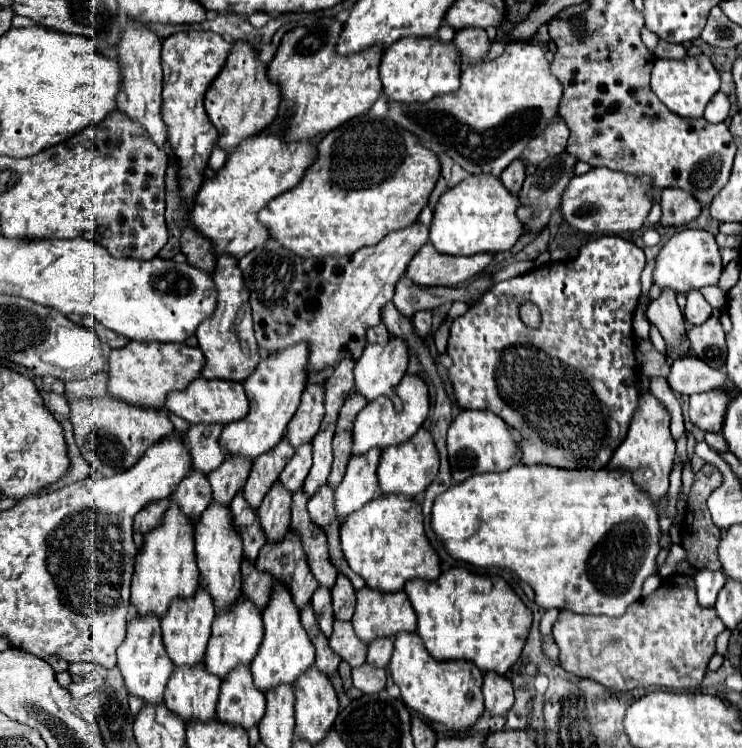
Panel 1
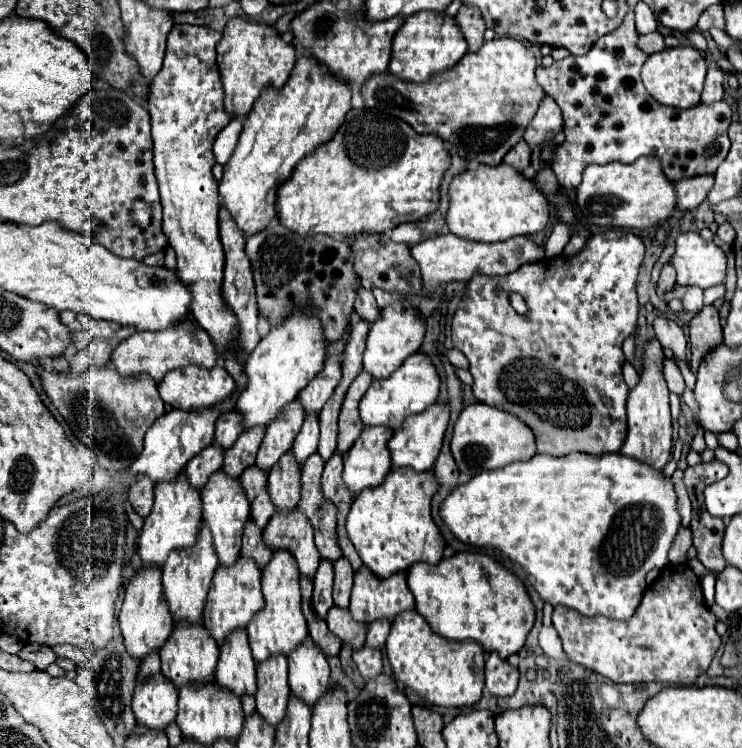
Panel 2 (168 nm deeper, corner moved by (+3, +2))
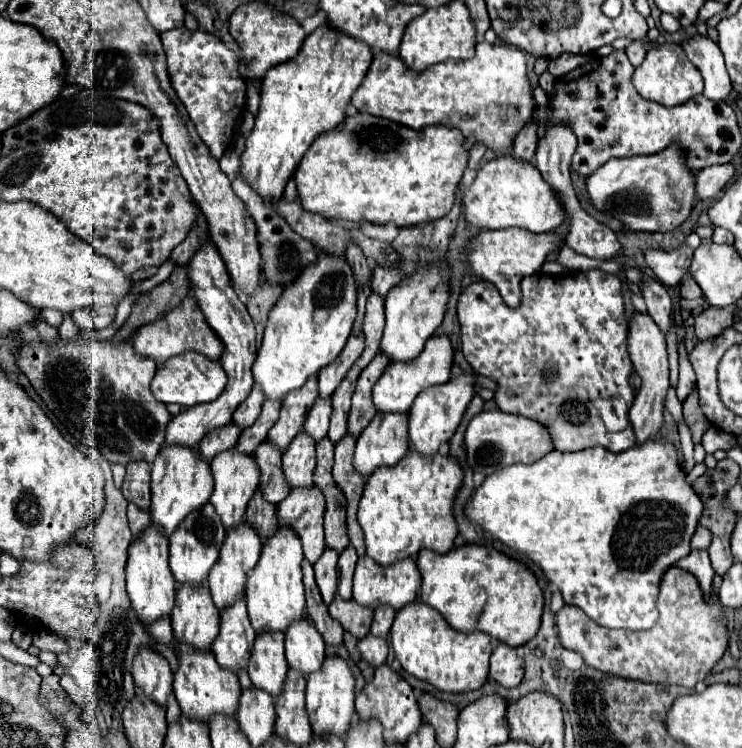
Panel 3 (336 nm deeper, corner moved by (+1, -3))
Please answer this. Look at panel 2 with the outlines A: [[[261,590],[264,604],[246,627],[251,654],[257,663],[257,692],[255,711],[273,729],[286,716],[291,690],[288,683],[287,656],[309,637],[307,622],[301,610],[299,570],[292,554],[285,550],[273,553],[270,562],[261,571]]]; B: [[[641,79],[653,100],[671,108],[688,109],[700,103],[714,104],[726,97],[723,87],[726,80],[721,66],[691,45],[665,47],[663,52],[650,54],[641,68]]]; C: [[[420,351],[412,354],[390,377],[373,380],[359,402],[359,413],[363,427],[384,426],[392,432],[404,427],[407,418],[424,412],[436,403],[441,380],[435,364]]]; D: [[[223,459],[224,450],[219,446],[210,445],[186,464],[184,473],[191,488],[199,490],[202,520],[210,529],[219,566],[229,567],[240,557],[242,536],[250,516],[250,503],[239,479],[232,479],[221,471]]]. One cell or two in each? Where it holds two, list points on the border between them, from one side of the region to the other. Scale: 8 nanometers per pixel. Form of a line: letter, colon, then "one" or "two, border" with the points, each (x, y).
A: two, border (286, 657), (281, 654), (275, 655), (263, 662), (257, 663)
B: two, border (708, 59), (707, 73), (700, 94), (701, 102)
C: one
D: two, border (220, 471), (216, 471), (207, 480), (201, 491)

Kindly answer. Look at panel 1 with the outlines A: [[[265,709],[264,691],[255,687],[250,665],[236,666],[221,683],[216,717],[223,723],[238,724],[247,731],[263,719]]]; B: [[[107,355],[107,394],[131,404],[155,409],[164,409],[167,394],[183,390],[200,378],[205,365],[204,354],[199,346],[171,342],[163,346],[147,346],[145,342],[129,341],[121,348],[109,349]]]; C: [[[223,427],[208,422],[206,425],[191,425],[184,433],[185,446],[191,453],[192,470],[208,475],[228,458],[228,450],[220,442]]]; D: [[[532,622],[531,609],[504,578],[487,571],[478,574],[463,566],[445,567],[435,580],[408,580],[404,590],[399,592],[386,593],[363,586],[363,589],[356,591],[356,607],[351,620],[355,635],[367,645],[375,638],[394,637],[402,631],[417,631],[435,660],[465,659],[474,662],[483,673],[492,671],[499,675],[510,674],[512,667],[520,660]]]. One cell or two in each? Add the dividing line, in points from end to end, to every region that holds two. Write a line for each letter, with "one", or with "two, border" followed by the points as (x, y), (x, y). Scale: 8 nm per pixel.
A: one
B: one
C: one
D: two, border (403, 591), (406, 593), (416, 614), (416, 630)

